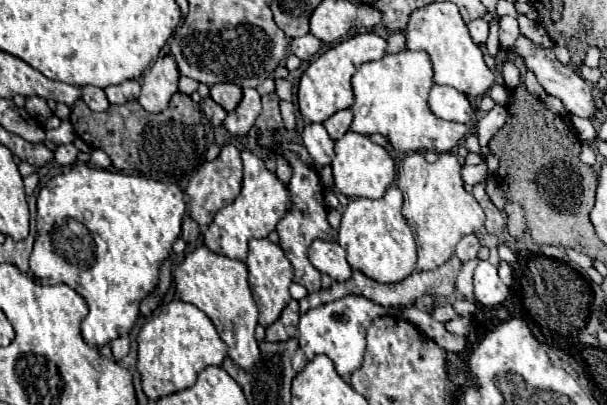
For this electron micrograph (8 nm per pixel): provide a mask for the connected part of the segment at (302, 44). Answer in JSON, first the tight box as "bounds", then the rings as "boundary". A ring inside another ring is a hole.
{"bounds":[289,33,321,61],"boundary":[[[311,33],[289,41],[289,51],[293,55],[297,55],[301,61],[309,61],[319,51],[319,47],[321,47],[321,41],[317,37],[313,37]]]}

